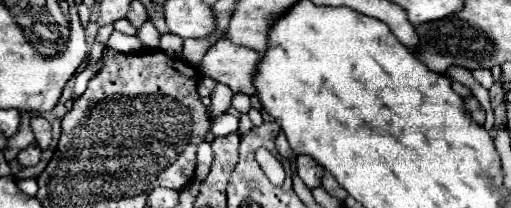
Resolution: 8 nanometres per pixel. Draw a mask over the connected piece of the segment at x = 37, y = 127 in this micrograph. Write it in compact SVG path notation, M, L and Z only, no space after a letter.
M32 116L30 126L32 126L32 132L36 136L36 144L42 150L48 150L50 142L52 142L52 126L50 126L50 122L46 118L42 118L42 116Z

